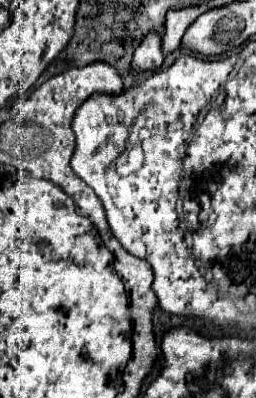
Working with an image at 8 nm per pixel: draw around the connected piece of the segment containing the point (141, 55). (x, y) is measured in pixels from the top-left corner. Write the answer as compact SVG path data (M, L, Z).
M150 33L144 37L142 45L134 51L132 63L130 63L130 73L144 73L144 71L156 71L164 63L164 53L162 53L162 37L158 33Z

